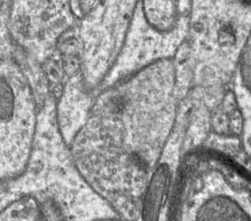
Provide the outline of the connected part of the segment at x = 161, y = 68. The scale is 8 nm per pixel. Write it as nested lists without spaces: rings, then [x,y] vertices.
[[[170,58],[159,59],[114,86],[119,92],[124,126],[123,147],[146,168],[154,168],[170,135],[177,113],[174,96],[175,68]]]

